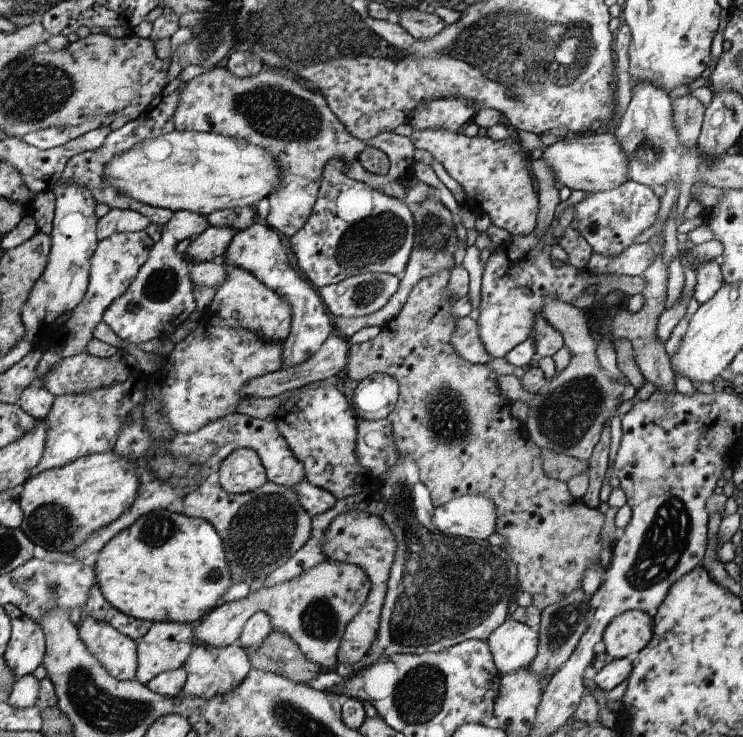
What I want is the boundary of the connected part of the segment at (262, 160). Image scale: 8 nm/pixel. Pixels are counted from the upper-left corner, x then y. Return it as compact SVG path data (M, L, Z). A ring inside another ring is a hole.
M198 131L169 132L164 136L148 138L136 144L132 150L118 154L106 164L104 181L116 186L126 196L152 207L170 209L171 211L190 211L202 216L224 209L257 206L268 192L278 188L276 180L276 160L264 148L241 141L232 136Z

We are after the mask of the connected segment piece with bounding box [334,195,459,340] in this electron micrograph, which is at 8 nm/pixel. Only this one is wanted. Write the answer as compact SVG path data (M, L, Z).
M432 195L428 200L424 200L415 205L415 210L412 210L413 216L416 218L416 247L409 256L409 264L405 268L404 274L401 275L401 281L398 287L398 292L388 300L388 304L369 314L368 316L356 318L338 318L334 317L334 326L338 328L338 332L350 339L358 330L366 328L366 326L383 327L392 318L398 316L402 310L402 306L406 304L406 300L415 284L418 284L422 278L438 274L446 268L452 269L457 264L454 262L454 252L456 252L456 242L458 242L458 234L453 226L453 220L456 218L450 213L450 210L444 206L440 199Z

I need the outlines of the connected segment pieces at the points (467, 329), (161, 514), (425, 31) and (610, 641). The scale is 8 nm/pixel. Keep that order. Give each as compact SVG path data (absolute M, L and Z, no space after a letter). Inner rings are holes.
M462 317L458 320L454 331L454 350L472 364L486 365L493 360L492 354L486 352L480 334L478 334L477 321L470 317Z
M167 509L148 512L138 518L120 536L111 538L100 551L94 565L97 583L104 600L124 614L150 622L195 622L206 612L220 606L222 596L233 584L229 560L226 560L225 541L218 536L210 521L175 513Z
M416 5L398 8L398 24L418 40L430 40L438 36L447 25L431 10L422 12Z
M632 609L618 615L609 628L606 628L602 641L606 647L606 654L612 655L614 659L624 659L632 652L642 651L653 640L653 618L646 611Z

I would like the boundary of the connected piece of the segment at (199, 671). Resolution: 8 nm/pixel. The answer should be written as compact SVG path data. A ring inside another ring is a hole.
M198 644L190 653L188 659L183 664L187 672L187 679L184 688L180 692L180 698L198 697L212 698L218 694L226 694L234 688L238 688L249 676L252 670L252 662L249 654L239 644L227 647L210 646L210 644Z

